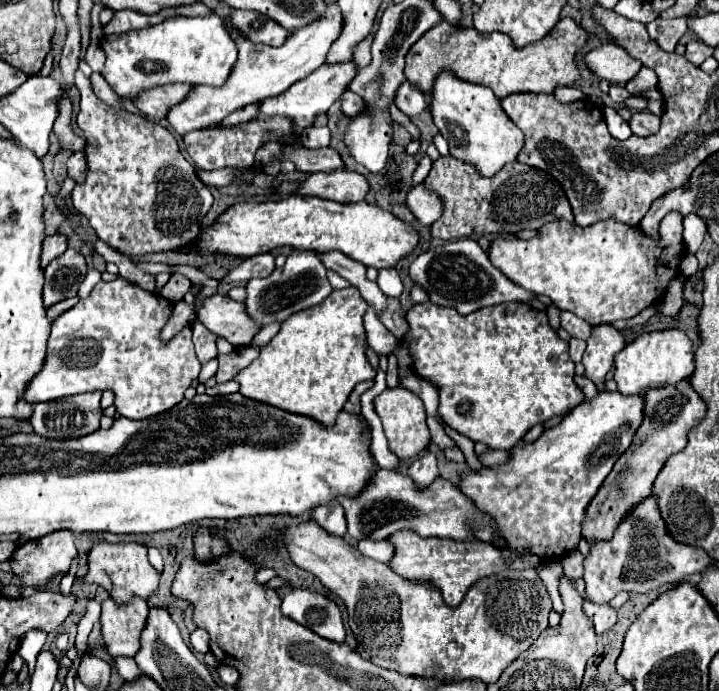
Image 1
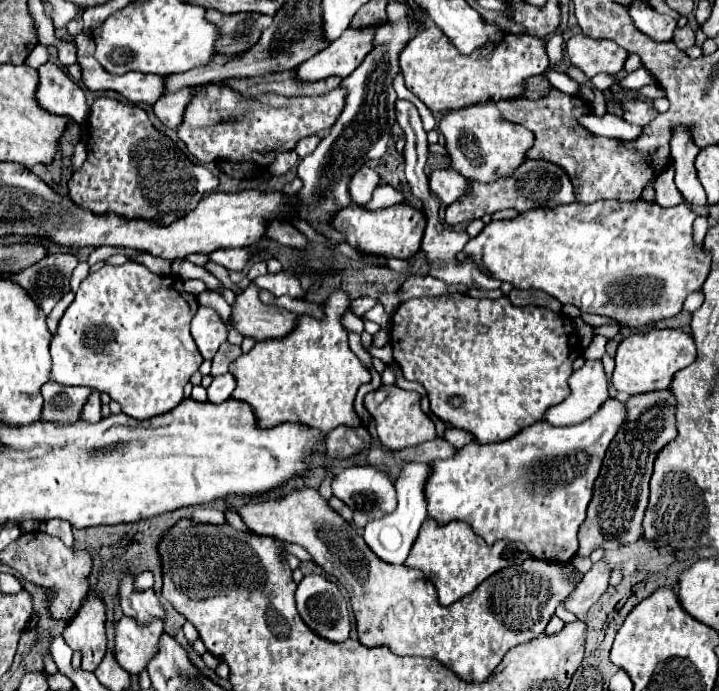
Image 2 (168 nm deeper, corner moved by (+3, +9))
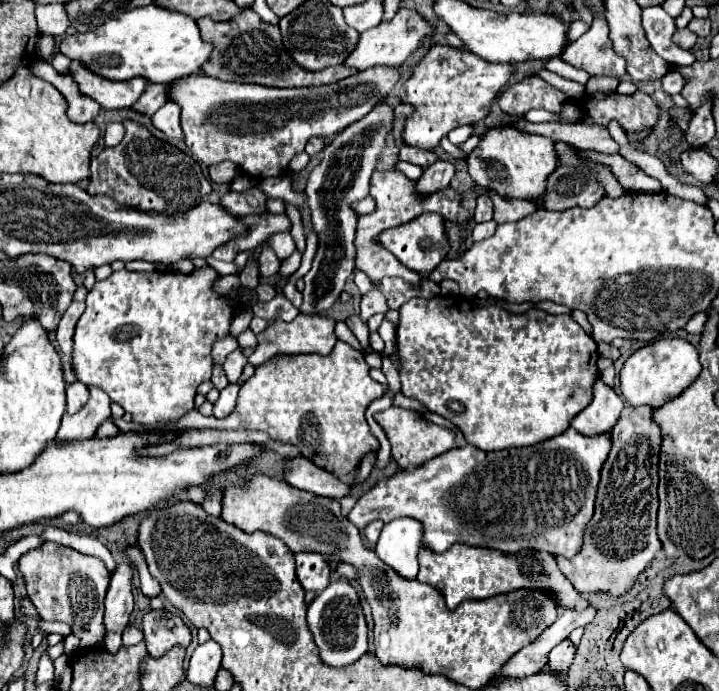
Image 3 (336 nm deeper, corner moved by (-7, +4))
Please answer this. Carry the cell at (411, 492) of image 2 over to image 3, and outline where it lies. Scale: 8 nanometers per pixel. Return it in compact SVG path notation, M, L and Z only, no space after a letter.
M394 519L384 525L376 543L376 555L404 579L416 579L416 553L422 545L422 523L416 519Z

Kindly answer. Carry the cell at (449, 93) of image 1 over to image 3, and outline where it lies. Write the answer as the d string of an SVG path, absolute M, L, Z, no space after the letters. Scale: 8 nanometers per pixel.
M514 127L488 129L480 145L468 157L470 177L484 189L508 199L524 199L542 203L548 175L558 167L554 141L540 135L520 133Z

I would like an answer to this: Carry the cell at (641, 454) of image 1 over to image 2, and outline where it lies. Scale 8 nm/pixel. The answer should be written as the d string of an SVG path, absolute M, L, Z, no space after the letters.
M654 390L650 394L630 396L626 402L626 424L612 440L600 476L594 484L594 496L588 516L580 526L580 556L590 556L594 548L618 548L642 536L642 518L648 504L648 482L658 452L678 436L676 398L672 390Z

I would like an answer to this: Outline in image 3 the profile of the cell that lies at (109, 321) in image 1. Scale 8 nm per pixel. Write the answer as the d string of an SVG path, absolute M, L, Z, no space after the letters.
M202 267L202 269L194 269L190 275L180 273L180 271L168 271L168 273L160 273L160 271L144 271L144 273L132 273L132 271L114 271L108 279L104 281L96 281L96 285L92 287L92 291L86 297L86 311L80 317L78 325L76 325L76 335L74 335L74 355L72 355L72 363L74 363L74 371L78 381L86 383L86 385L96 385L102 391L108 393L108 397L116 403L120 403L124 407L126 413L132 415L132 419L136 423L142 425L154 425L158 421L178 421L184 413L194 409L194 395L196 395L196 387L202 381L208 381L212 375L212 343L216 343L216 339L222 339L224 335L230 333L230 325L234 321L234 307L228 307L228 303L224 303L224 297L220 293L214 291L214 281L218 279L218 271L212 267Z

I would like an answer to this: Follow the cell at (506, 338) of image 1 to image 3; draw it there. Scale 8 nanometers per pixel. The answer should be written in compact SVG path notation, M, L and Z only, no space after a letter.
M434 297L434 299L410 299L400 309L398 329L396 329L396 343L398 343L398 359L400 359L400 381L402 381L402 393L410 399L420 401L428 411L442 415L450 423L454 423L462 433L466 443L480 447L482 451L498 451L508 447L526 447L542 443L544 439L550 439L552 435L560 435L570 427L570 421L588 407L588 401L592 401L592 387L598 381L598 349L594 339L570 317L570 315L550 315L540 309L530 309L522 315L514 315L504 311L498 305L488 307L476 307L470 301L464 301L464 297Z

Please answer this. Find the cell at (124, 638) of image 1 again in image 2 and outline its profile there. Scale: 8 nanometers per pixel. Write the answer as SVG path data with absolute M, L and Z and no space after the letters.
M122 616L114 624L114 656L118 664L132 674L138 674L142 668L146 668L146 662L156 652L162 630L162 620L154 618L146 624L140 624L134 622L134 618Z

